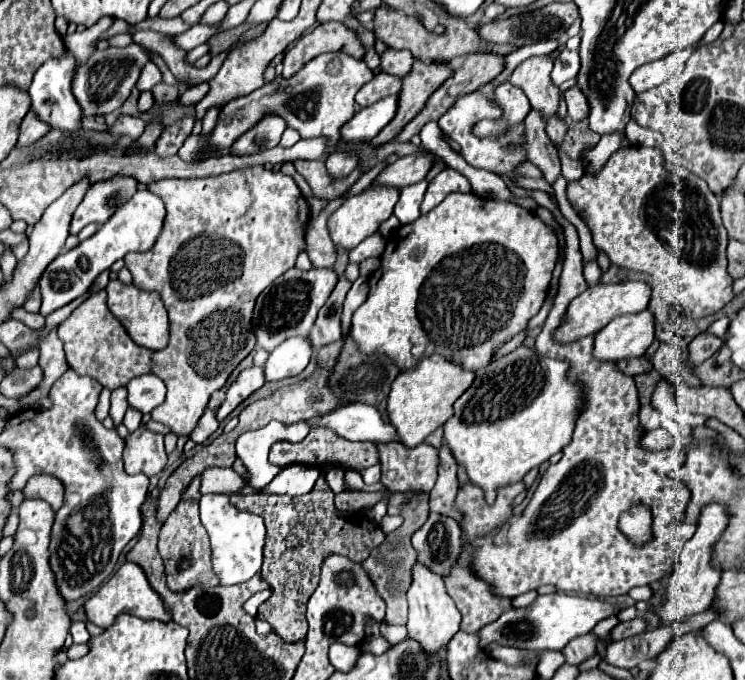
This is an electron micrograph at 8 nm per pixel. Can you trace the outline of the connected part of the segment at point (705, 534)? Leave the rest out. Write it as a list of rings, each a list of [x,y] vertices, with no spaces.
[[[709,503],[701,511],[697,533],[683,545],[683,551],[677,559],[675,569],[673,569],[675,581],[667,587],[665,595],[661,597],[661,603],[655,605],[655,615],[661,619],[661,625],[683,623],[687,617],[709,609],[713,595],[715,595],[715,587],[719,583],[719,575],[721,575],[721,571],[715,571],[711,567],[711,547],[719,539],[719,535],[723,533],[725,527],[727,527],[725,507],[721,503]]]

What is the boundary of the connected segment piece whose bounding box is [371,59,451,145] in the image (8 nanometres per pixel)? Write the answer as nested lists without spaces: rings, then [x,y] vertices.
[[[415,59],[411,71],[403,77],[403,89],[399,93],[399,111],[395,113],[395,119],[387,127],[383,127],[383,131],[371,143],[381,145],[391,141],[423,109],[429,95],[439,89],[449,75],[449,63],[421,63],[421,59]]]

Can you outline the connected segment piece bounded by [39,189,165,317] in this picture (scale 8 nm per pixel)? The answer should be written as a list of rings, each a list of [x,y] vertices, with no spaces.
[[[137,191],[131,201],[127,201],[119,211],[105,223],[101,229],[81,241],[77,247],[73,247],[67,253],[57,255],[49,265],[47,271],[43,271],[39,285],[41,285],[41,295],[43,295],[43,305],[41,305],[41,315],[47,317],[51,311],[67,305],[69,301],[77,299],[83,295],[89,285],[97,279],[97,275],[105,269],[109,269],[117,259],[123,259],[127,253],[143,253],[149,251],[157,237],[163,231],[163,219],[165,219],[165,207],[163,199],[151,191]]]

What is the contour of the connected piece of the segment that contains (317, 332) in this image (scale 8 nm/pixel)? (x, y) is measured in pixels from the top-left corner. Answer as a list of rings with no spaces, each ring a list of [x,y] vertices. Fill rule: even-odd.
[[[339,277],[337,287],[333,289],[333,293],[327,299],[327,303],[323,305],[323,309],[319,311],[317,321],[315,321],[315,325],[311,329],[311,335],[309,335],[313,351],[341,339],[341,321],[339,319],[341,319],[343,301],[345,301],[345,295],[347,295],[349,287],[351,287],[351,283],[345,277]]]

